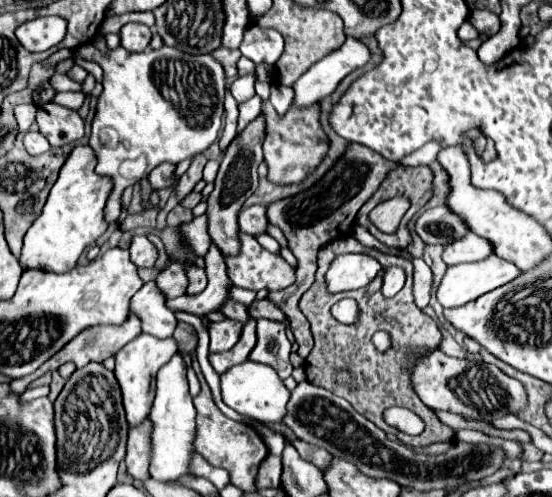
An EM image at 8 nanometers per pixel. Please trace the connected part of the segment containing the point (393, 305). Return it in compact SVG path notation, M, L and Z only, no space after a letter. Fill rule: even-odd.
M353 236L349 238L339 238L333 240L331 244L323 246L319 250L319 268L317 268L317 278L313 282L313 286L309 288L309 292L303 294L301 302L299 302L301 312L307 316L309 324L311 324L311 332L315 336L315 348L311 350L311 354L305 358L305 372L307 372L307 380L313 382L315 386L323 386L331 392L335 392L337 396L343 396L357 412L361 412L365 418L369 418L373 424L377 424L381 430L395 434L403 444L409 446L427 446L433 442L455 442L455 432L445 426L437 414L427 408L417 392L413 390L413 382L411 382L411 370L415 360L419 360L423 354L433 352L439 348L441 344L441 330L437 326L437 322L433 318L429 318L423 310L419 310L415 306L413 300L413 264L401 256L395 254L387 254L387 252L379 252L375 248L367 248L363 246L359 240L355 240ZM343 252L365 252L373 258L377 258L383 266L383 270L375 276L375 280L359 290L353 292L343 292L343 294L335 294L331 296L327 292L325 286L325 270L327 266L333 262L335 256L343 254ZM389 266L401 266L407 274L407 282L401 288L401 292L397 292L393 298L385 298L381 292L383 286L383 274ZM341 298L355 298L361 310L361 318L357 324L341 324L333 318L331 314L331 306L341 300ZM377 330L385 330L391 334L393 340L393 348L389 352L377 352L377 348L371 342L371 336ZM339 368L349 368L355 374L355 384L353 386L339 386L333 380L333 372ZM391 406L403 406L413 410L417 416L421 416L421 420L425 422L425 430L419 436L407 436L401 430L389 426L383 420L383 412Z

